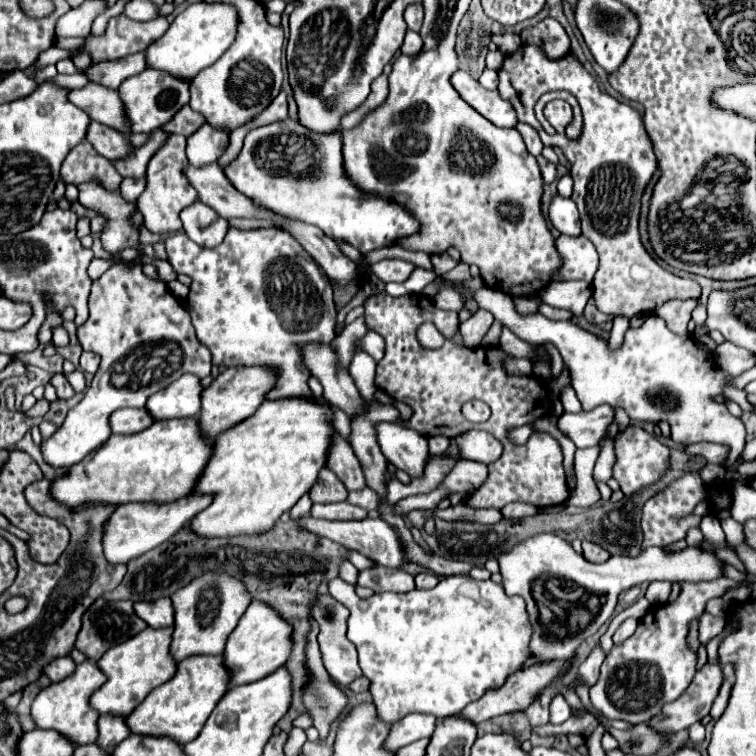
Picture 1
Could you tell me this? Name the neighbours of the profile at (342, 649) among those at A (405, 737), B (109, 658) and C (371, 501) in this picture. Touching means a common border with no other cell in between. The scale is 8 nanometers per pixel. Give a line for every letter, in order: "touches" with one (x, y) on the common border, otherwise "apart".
A: apart
B: apart
C: apart

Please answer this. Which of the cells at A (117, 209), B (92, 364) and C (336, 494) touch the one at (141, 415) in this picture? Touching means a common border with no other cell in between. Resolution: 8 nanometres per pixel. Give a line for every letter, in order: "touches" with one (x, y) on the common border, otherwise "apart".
A: apart
B: apart
C: apart

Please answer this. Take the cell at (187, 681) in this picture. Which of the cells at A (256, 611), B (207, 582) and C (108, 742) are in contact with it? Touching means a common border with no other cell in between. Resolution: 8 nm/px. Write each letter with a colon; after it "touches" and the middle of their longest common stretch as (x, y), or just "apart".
A: touches (226, 669)
B: touches (199, 654)
C: touches (128, 725)

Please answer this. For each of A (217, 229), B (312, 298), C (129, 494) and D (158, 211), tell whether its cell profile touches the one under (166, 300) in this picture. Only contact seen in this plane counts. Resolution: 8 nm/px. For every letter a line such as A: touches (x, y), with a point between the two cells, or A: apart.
A: apart
B: touches (198, 339)
C: touches (91, 452)
D: apart

